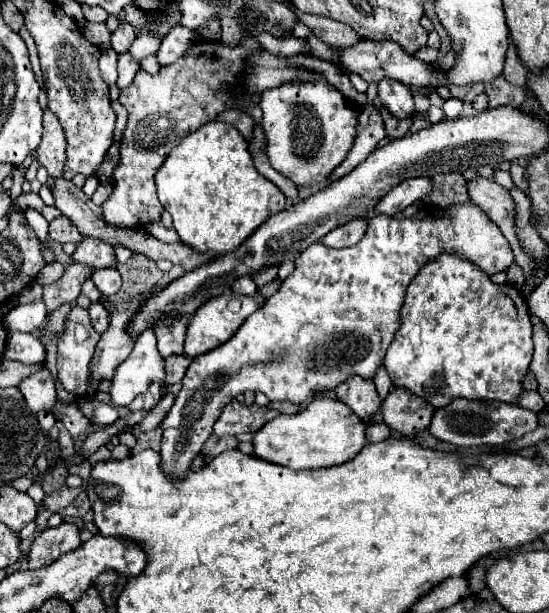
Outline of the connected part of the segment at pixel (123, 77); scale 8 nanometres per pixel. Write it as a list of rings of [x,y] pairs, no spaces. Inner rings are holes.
[[[128,52],[126,54],[120,54],[118,56],[118,88],[126,88],[130,82],[132,82],[132,78],[134,78],[134,74],[140,70],[140,62],[136,60],[136,58],[132,58]]]

